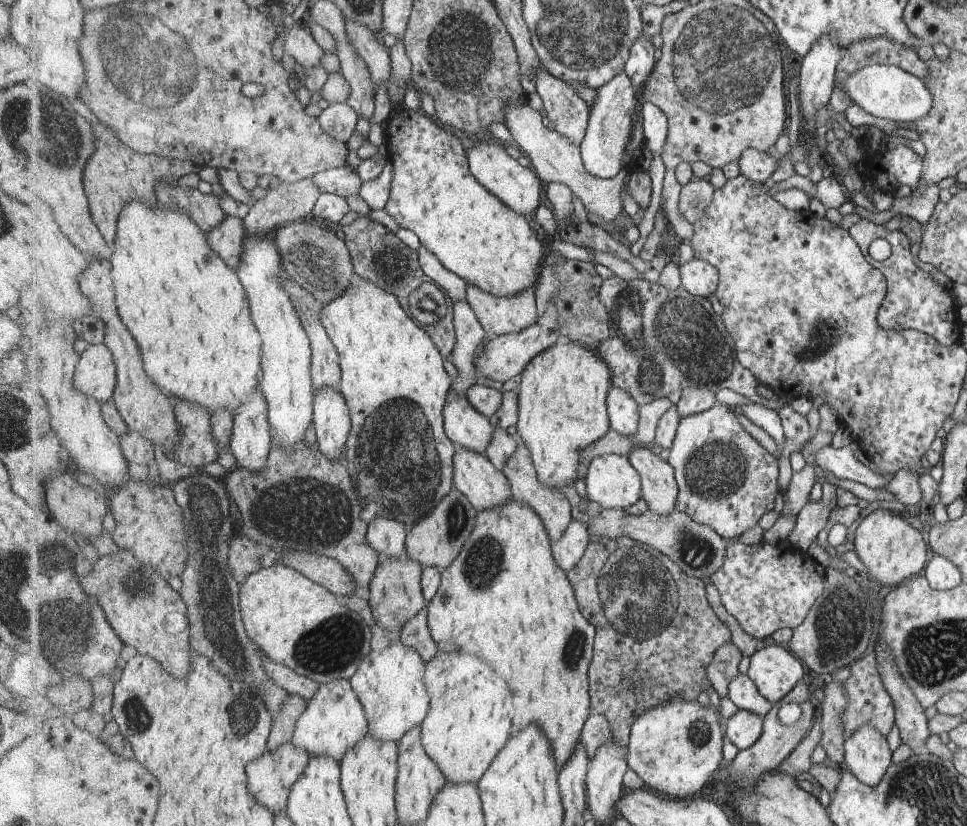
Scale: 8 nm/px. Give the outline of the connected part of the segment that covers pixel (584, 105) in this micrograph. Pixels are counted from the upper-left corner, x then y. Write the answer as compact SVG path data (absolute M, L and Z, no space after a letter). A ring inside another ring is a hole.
M539 69L534 74L536 90L543 97L545 112L555 125L555 130L563 136L574 140L578 145L585 138L590 119L589 103L579 94L579 91L568 82L555 78L547 69Z

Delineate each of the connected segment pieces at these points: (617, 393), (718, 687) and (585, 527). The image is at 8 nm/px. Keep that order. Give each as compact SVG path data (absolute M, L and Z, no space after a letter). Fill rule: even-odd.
M612 385L608 392L611 429L626 437L633 436L639 428L639 405L628 390Z
M734 642L717 649L716 657L708 666L708 678L719 696L728 696L731 681L739 674L741 658L741 649Z
M572 520L572 524L559 541L552 541L557 564L569 572L585 556L591 544L589 524Z

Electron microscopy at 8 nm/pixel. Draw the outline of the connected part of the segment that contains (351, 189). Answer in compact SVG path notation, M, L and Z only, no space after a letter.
M350 165L321 170L310 178L319 185L323 193L335 193L346 199L360 194L363 180Z

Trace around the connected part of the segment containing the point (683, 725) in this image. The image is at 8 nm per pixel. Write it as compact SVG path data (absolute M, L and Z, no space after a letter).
M681 699L657 705L643 713L632 726L630 744L627 746L628 765L637 771L646 782L646 787L653 791L678 799L694 797L700 794L703 786L720 768L719 764L723 760L723 738L727 738L725 727L721 714L711 704L705 707L696 700L685 702L685 699Z

